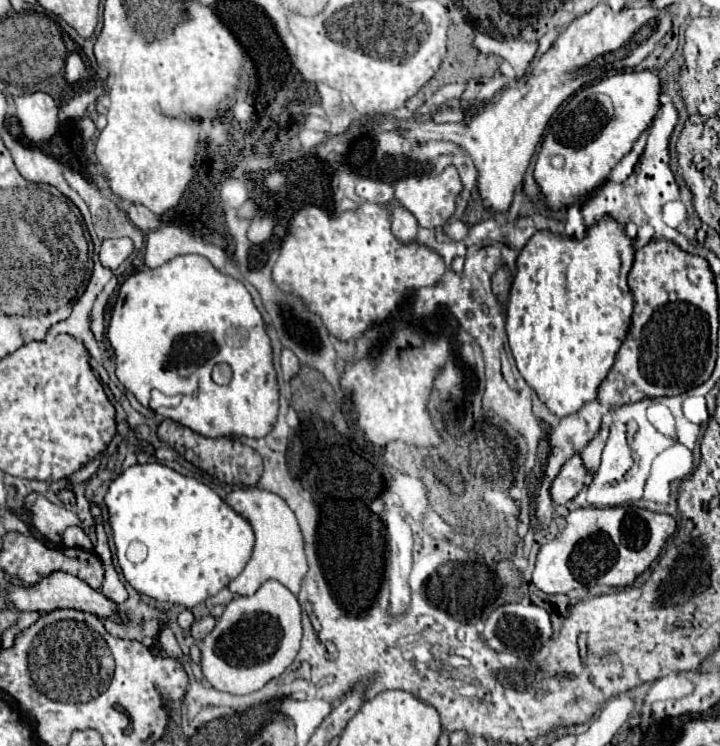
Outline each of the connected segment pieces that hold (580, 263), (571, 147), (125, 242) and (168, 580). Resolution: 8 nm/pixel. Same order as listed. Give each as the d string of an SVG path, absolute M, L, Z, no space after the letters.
M603 216L597 224L593 224L591 228L585 230L583 238L573 238L573 236L565 236L565 234L555 234L551 230L537 230L529 242L523 246L523 250L517 256L517 272L509 290L509 300L507 300L507 336L509 336L509 346L513 352L513 358L517 362L517 370L521 372L521 376L525 378L525 382L537 392L539 400L559 418L577 412L585 402L593 400L597 394L597 386L601 384L601 380L607 376L607 372L611 370L615 356L619 352L619 348L623 346L625 338L629 336L631 330L631 316L633 316L633 294L627 286L627 274L631 270L633 264L633 252L635 252L635 240L629 238L625 224L617 222L613 216Z
M641 70L641 72L623 72L623 74L613 74L607 76L605 80L581 88L571 100L569 104L565 104L557 116L555 122L551 122L543 146L539 150L537 156L537 164L535 164L535 180L541 188L541 194L545 196L545 202L553 208L559 210L563 206L571 206L577 200L585 200L607 176L609 172L621 162L621 158L625 154L631 152L633 142L641 136L641 132L651 124L651 120L655 118L661 102L663 88L661 88L661 78L657 70Z
M115 238L115 240L105 240L99 252L101 264L115 270L123 264L123 260L127 260L133 254L135 246L131 238Z
M137 464L117 476L105 496L111 516L113 544L125 580L145 596L159 602L173 602L193 608L215 596L247 564L253 550L253 530L235 510L231 510L209 486L195 478L185 478L163 464Z

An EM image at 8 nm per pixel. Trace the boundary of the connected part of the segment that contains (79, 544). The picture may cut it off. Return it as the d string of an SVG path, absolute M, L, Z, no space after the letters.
M71 526L71 528L65 530L63 544L67 548L81 548L81 550L87 550L87 552L93 552L95 550L89 534L83 528L79 528L79 526Z

